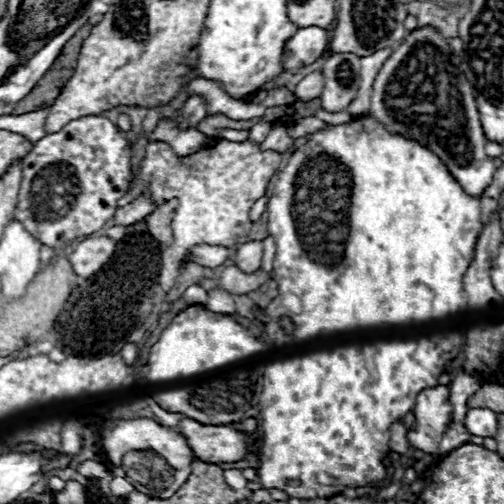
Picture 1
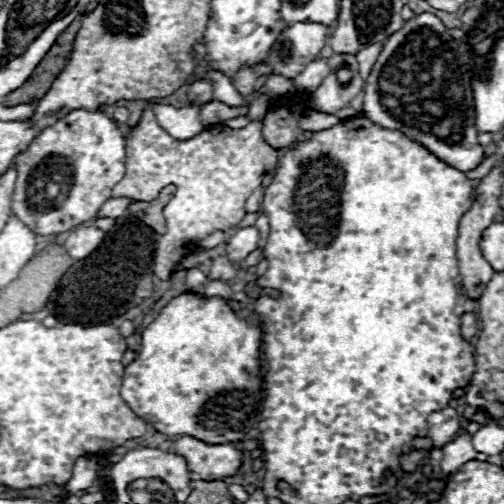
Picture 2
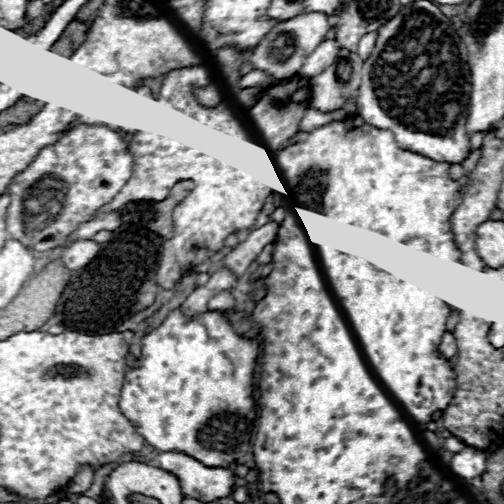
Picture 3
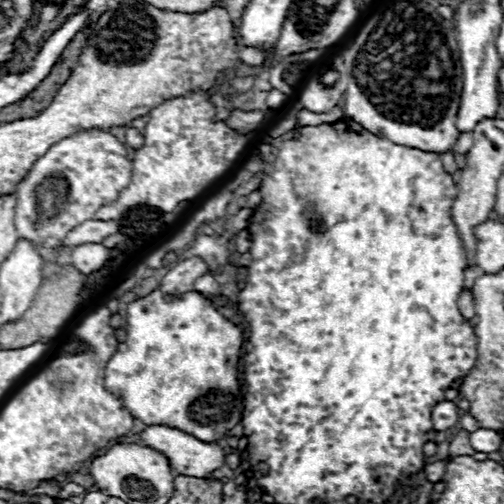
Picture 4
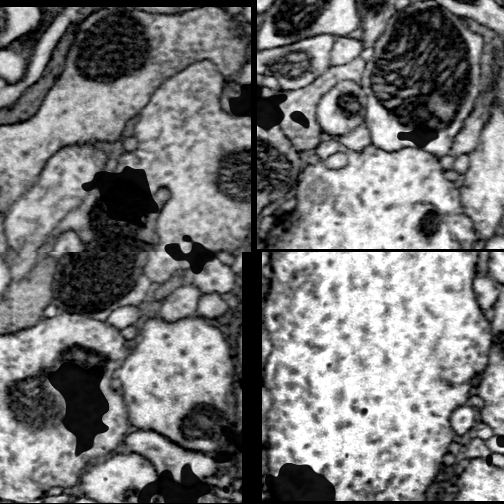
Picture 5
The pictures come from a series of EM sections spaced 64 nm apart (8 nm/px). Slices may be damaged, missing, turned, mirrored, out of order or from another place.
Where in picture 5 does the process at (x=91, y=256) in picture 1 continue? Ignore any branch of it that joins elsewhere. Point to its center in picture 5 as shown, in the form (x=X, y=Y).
(x=69, y=248)

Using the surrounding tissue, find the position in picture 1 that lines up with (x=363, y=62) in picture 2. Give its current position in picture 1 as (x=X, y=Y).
(x=365, y=69)

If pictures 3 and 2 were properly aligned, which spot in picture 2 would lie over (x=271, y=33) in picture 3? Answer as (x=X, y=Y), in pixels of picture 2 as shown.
(x=274, y=42)

